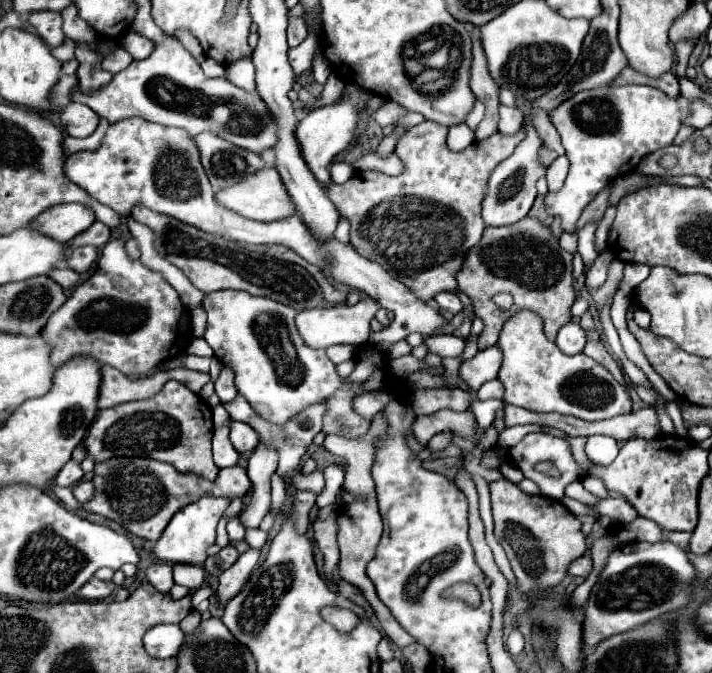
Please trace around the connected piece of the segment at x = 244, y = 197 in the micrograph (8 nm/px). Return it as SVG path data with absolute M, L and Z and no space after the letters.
M263 168L253 174L247 174L245 178L241 178L239 184L233 184L233 186L227 186L227 188L215 192L215 200L221 206L225 206L249 220L281 220L285 216L295 214L291 198L287 194L277 170L273 170L273 168Z

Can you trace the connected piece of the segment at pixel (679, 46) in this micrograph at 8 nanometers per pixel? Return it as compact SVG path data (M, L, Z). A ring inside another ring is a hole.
M679 40L673 44L675 46L675 54L677 54L677 76L685 76L685 68L687 68L687 60L693 52L693 42L691 40Z

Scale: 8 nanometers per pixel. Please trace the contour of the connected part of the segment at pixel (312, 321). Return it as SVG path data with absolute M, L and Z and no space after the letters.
M367 298L365 302L357 302L355 306L319 306L313 310L303 310L297 314L297 330L303 338L303 342L311 348L329 348L333 344L351 344L351 346L363 346L369 340L371 328L369 320L377 312L377 302Z

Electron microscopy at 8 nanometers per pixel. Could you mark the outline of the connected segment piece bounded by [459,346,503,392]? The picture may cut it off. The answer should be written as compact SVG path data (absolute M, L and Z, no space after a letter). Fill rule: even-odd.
M493 346L487 350L479 350L471 360L463 362L459 374L461 374L463 382L473 392L477 392L485 380L497 378L501 364L503 364L503 352L501 352L501 348Z

